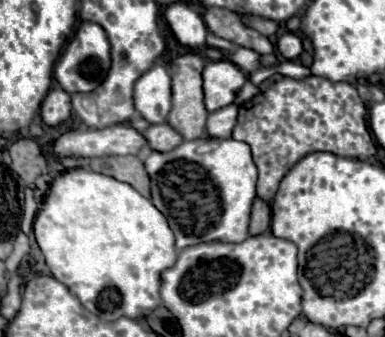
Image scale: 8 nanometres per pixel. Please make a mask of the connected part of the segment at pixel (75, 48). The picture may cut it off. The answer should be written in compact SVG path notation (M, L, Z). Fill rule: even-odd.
M82 21L80 27L76 29L74 39L68 43L62 57L58 59L54 67L54 77L60 83L60 87L66 89L68 93L74 93L74 91L88 93L102 83L102 79L108 73L108 67L110 67L110 43L108 43L106 31L98 23Z

